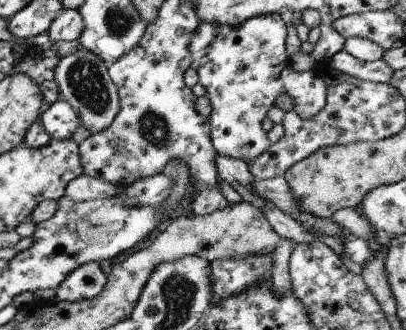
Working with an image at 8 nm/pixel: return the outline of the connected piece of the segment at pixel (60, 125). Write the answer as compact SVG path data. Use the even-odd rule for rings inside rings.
M60 99L40 115L39 121L53 140L69 140L80 125L77 113Z

